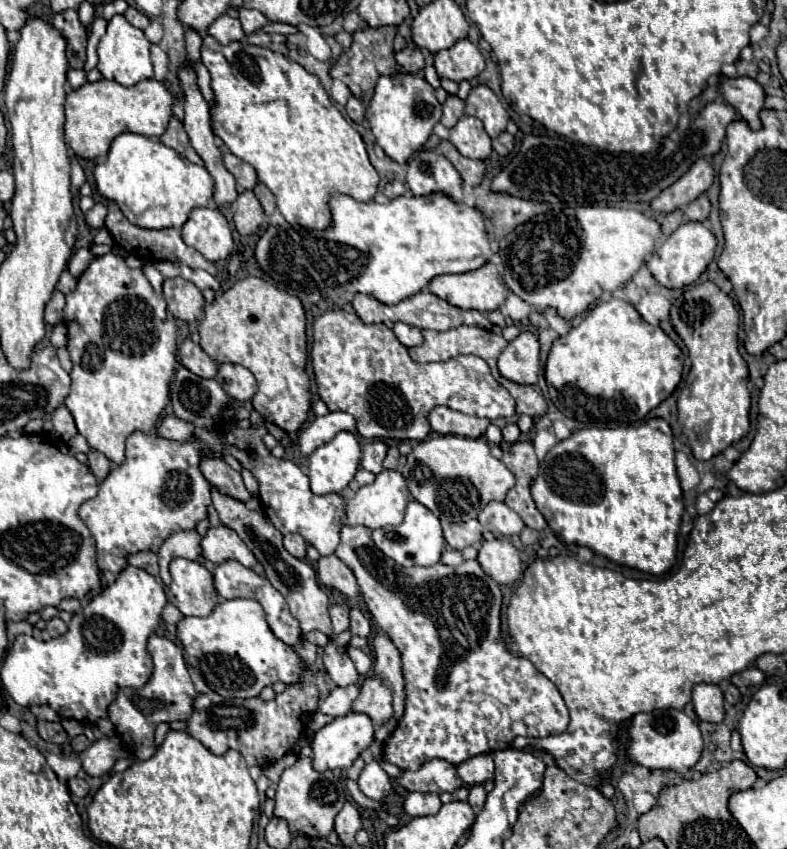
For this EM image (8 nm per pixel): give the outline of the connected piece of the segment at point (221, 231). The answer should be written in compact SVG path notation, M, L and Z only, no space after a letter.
M216 207L194 209L182 227L182 239L212 263L228 259L234 249L230 225Z

